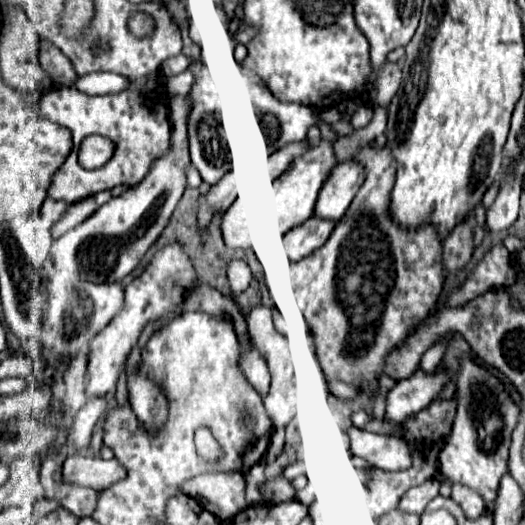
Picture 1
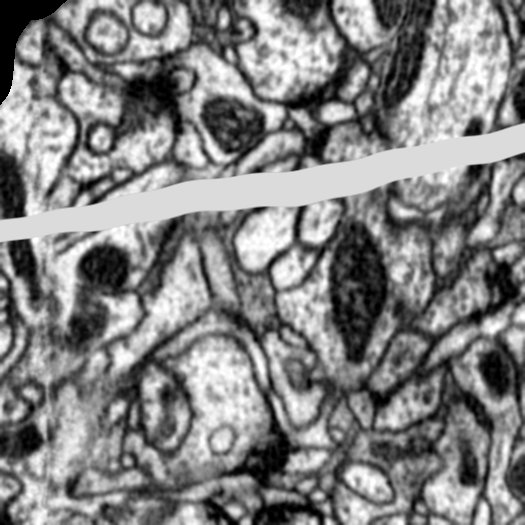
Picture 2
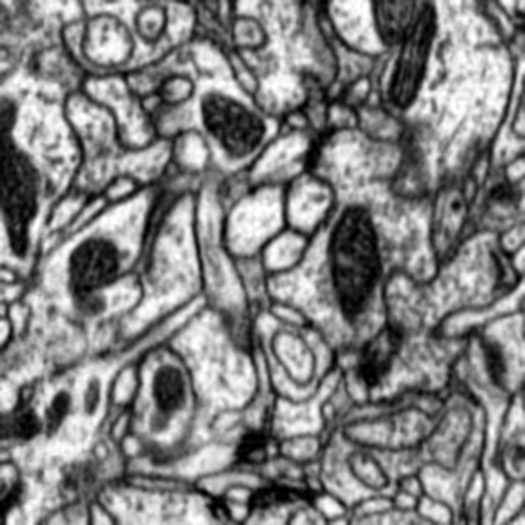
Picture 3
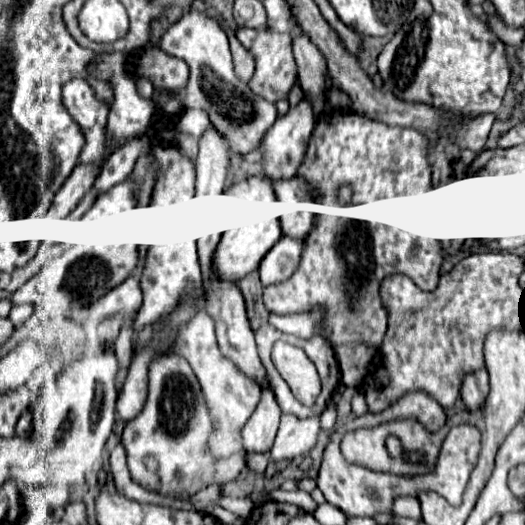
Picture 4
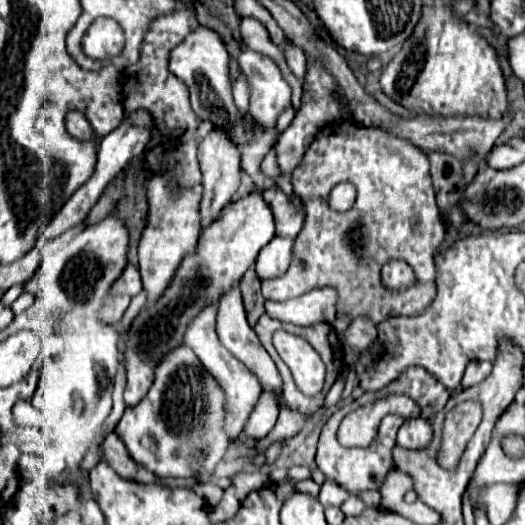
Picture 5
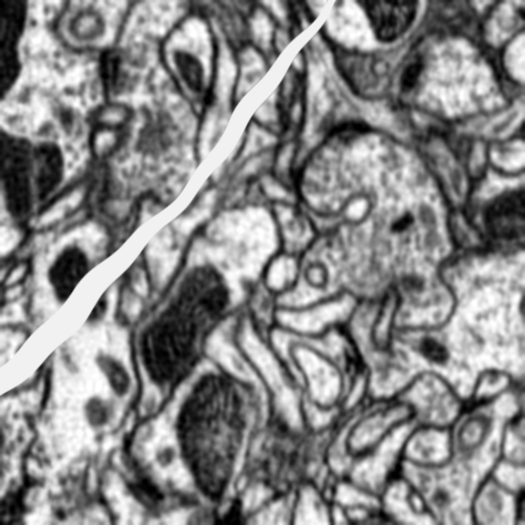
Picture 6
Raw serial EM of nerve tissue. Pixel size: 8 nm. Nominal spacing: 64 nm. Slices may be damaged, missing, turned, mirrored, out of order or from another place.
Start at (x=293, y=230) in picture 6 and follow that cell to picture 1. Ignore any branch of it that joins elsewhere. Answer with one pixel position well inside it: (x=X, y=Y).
(x=336, y=194)

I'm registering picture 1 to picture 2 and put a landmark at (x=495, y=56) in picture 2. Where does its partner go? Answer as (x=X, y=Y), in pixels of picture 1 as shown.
(x=509, y=65)

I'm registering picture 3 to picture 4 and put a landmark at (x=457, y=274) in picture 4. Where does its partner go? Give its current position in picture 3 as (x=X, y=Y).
(x=456, y=257)

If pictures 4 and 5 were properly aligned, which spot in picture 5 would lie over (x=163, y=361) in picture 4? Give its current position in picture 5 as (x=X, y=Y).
(x=162, y=353)

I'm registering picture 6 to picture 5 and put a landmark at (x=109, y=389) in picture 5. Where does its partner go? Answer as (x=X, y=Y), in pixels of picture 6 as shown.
(x=120, y=399)

